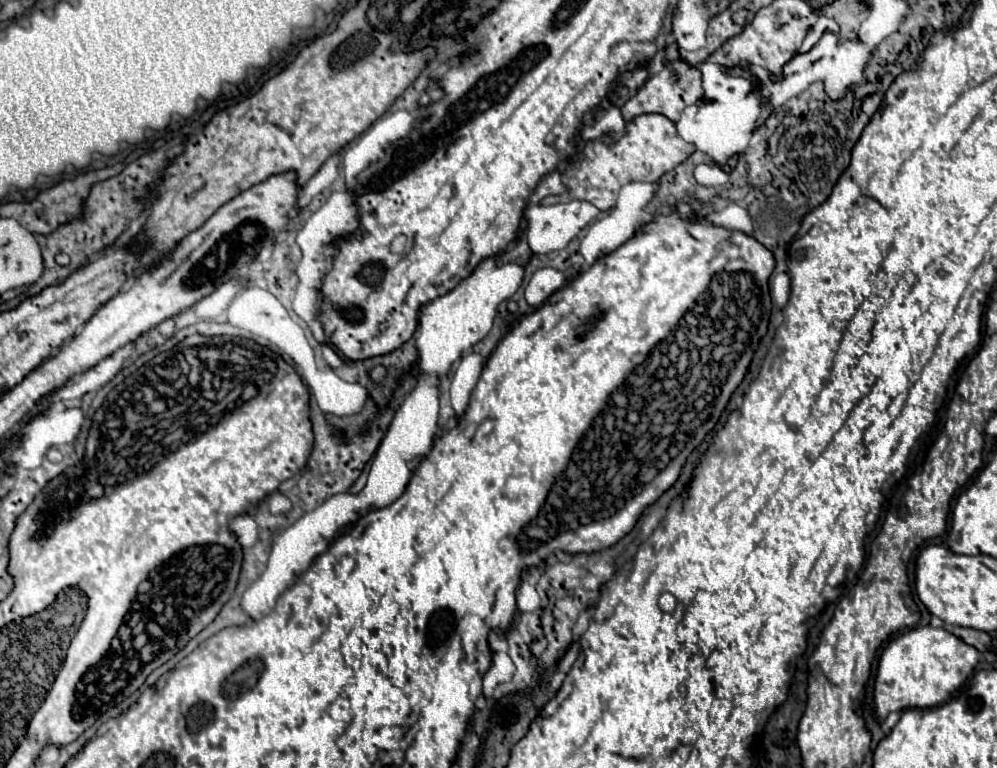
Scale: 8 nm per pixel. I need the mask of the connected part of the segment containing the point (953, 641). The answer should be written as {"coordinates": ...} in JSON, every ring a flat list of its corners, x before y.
{"coordinates":[[917,626,887,644,875,676,875,710,885,720,889,712,905,708,931,708,945,702,965,683,979,662,979,652,945,628]]}

